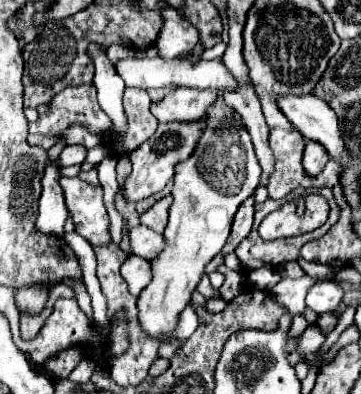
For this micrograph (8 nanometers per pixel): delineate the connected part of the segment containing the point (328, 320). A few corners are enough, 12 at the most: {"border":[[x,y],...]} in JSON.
{"border":[[339,305],[335,313],[323,313],[319,315],[315,325],[323,333],[337,325],[337,319],[345,305]]}

